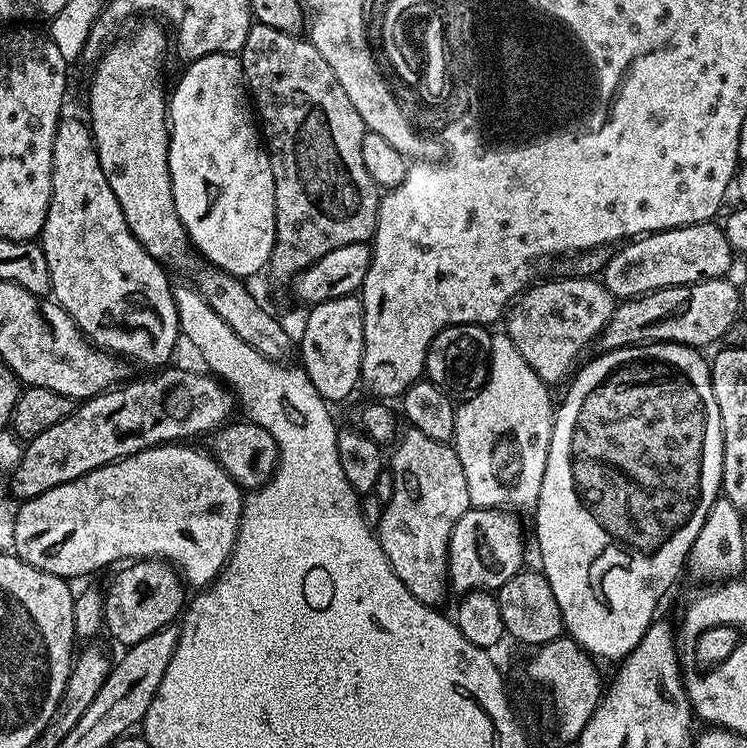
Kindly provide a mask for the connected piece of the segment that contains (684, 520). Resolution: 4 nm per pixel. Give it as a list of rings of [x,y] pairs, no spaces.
[[[662,342],[661,344],[632,344],[629,348],[609,348],[599,353],[588,365],[585,363],[571,377],[567,385],[568,393],[564,396],[564,401],[559,401],[558,407],[554,412],[552,421],[552,437],[548,447],[548,458],[546,460],[546,474],[543,475],[542,490],[540,498],[534,505],[536,512],[536,544],[540,547],[540,564],[545,578],[550,582],[550,590],[554,590],[554,598],[558,598],[558,610],[562,610],[564,619],[564,630],[573,640],[577,640],[591,656],[604,660],[616,660],[620,662],[629,656],[636,646],[642,642],[643,635],[657,619],[656,607],[660,604],[660,599],[672,588],[672,583],[680,576],[680,571],[685,571],[688,563],[688,555],[694,546],[694,538],[698,538],[698,530],[702,530],[702,522],[706,522],[706,514],[710,514],[710,506],[714,506],[716,497],[722,492],[722,462],[724,461],[724,439],[722,438],[722,414],[718,414],[718,402],[714,400],[714,386],[712,385],[712,370],[709,361],[704,360],[705,353],[698,348],[691,348],[685,344],[671,344]]]

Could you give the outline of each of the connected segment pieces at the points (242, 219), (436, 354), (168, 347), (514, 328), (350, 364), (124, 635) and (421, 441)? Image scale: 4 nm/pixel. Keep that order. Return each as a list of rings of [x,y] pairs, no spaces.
[[[210,54],[191,61],[188,68],[180,76],[176,89],[171,89],[168,102],[168,169],[170,170],[170,186],[174,194],[174,210],[178,210],[178,218],[182,218],[182,226],[186,230],[189,241],[197,253],[205,256],[207,263],[213,268],[220,268],[231,276],[249,278],[269,267],[274,242],[276,241],[276,203],[274,202],[274,174],[272,163],[268,157],[268,149],[262,143],[262,132],[254,115],[253,105],[246,91],[244,71],[240,65],[239,55]]]
[[[459,324],[442,330],[430,342],[424,371],[453,401],[463,402],[477,396],[488,383],[488,363],[492,353],[493,333],[482,324]]]
[[[61,119],[56,126],[55,134],[52,135],[52,193],[50,194],[50,206],[46,214],[44,231],[38,237],[38,243],[46,254],[46,266],[50,266],[50,282],[52,283],[50,296],[55,303],[59,304],[62,310],[66,310],[66,314],[70,314],[72,321],[80,327],[80,333],[90,343],[98,348],[103,348],[105,352],[113,353],[121,358],[127,358],[129,361],[135,362],[137,360],[138,363],[145,364],[148,370],[156,370],[171,361],[168,359],[171,358],[172,351],[176,348],[176,339],[179,341],[182,336],[178,310],[174,302],[174,294],[172,293],[174,284],[173,281],[168,281],[167,274],[169,275],[169,273],[166,271],[165,265],[157,262],[141,246],[138,238],[134,238],[134,234],[122,214],[122,206],[118,206],[118,198],[114,198],[114,190],[110,190],[110,182],[106,182],[106,174],[102,174],[102,166],[98,162],[96,144],[92,141],[89,125],[83,119],[80,120]]]
[[[584,274],[571,275],[565,280],[533,283],[512,301],[506,313],[506,321],[508,320],[506,335],[512,339],[514,346],[518,346],[518,354],[526,358],[530,370],[534,370],[534,374],[538,374],[538,378],[549,386],[560,383],[563,385],[573,375],[574,369],[581,363],[580,355],[587,350],[588,343],[591,340],[593,343],[604,331],[617,306],[617,301],[599,279],[589,278]]]
[[[353,294],[327,300],[321,304],[311,305],[308,317],[304,320],[304,333],[298,336],[298,356],[304,373],[308,376],[309,382],[318,390],[318,394],[324,401],[344,400],[352,391],[356,384],[361,383],[360,367],[362,366],[362,354],[364,353],[364,311],[359,295]]]
[[[137,560],[121,568],[103,589],[104,628],[118,643],[131,646],[171,625],[181,615],[186,585],[167,560]]]
[[[408,426],[399,433],[398,439],[391,449],[392,464],[390,460],[390,471],[394,478],[394,494],[390,494],[390,502],[383,505],[381,520],[378,525],[378,539],[382,550],[386,554],[386,558],[390,562],[390,566],[394,570],[394,574],[398,574],[398,578],[402,582],[402,586],[406,586],[406,590],[410,590],[410,594],[414,594],[420,599],[423,604],[428,607],[439,609],[440,603],[447,596],[450,596],[450,585],[448,582],[448,543],[450,542],[450,534],[454,530],[454,526],[458,522],[458,518],[462,518],[462,514],[466,514],[468,509],[472,507],[470,502],[470,490],[466,490],[466,473],[462,471],[462,462],[458,458],[455,447],[451,443],[435,440],[434,438],[426,438],[426,434],[422,434],[422,430]]]

